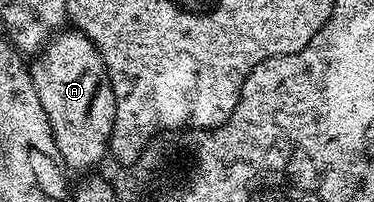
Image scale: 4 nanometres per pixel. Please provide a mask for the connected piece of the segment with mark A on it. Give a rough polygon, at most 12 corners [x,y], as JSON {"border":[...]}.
{"border":[[66,27],[29,66],[67,170],[107,160],[116,99]]}

